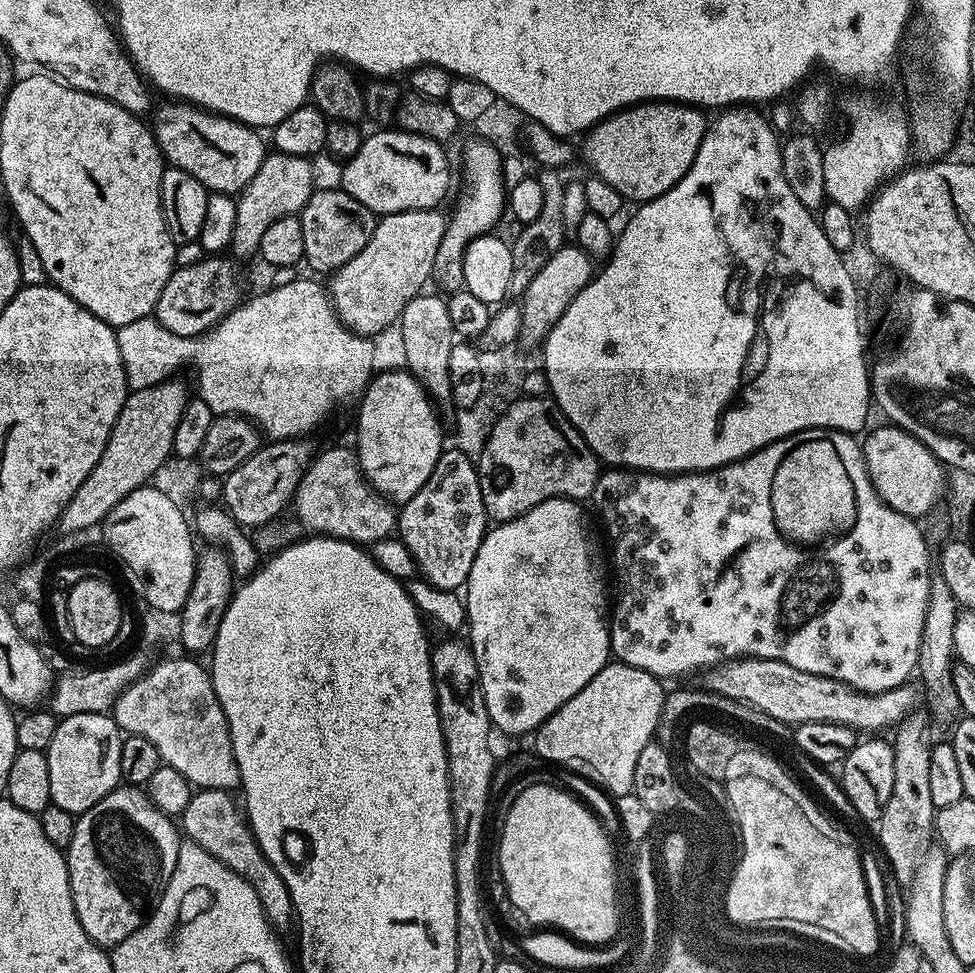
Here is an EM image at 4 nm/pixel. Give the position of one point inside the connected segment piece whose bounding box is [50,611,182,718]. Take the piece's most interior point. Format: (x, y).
(86, 692)

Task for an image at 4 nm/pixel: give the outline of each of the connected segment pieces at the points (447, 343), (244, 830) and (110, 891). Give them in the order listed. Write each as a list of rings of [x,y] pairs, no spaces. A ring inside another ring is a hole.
[[[421,294],[404,307],[398,321],[400,344],[404,347],[407,371],[423,385],[425,392],[437,405],[448,404],[452,399],[450,386],[450,350],[454,343],[448,301],[443,295]]]
[[[223,788],[201,789],[195,793],[180,817],[183,835],[202,846],[212,857],[218,858],[228,869],[234,870],[244,880],[248,882],[260,880],[260,872],[264,872],[264,868],[268,868],[268,872],[276,871],[266,859],[260,844],[245,822],[239,805],[236,806],[231,796],[232,794]]]
[[[117,786],[102,802],[94,802],[90,810],[76,816],[74,838],[66,849],[68,877],[78,922],[82,922],[82,930],[95,944],[111,950],[143,926],[146,913],[163,894],[170,874],[174,874],[181,843],[173,817],[162,814],[152,805],[147,791],[136,786]]]

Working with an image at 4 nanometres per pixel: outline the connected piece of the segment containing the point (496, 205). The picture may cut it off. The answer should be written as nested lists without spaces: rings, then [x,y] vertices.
[[[479,138],[464,148],[462,162],[464,164],[464,198],[459,202],[454,216],[448,220],[447,228],[443,232],[442,241],[438,244],[437,253],[434,254],[433,269],[431,270],[431,283],[439,293],[449,296],[465,289],[465,274],[462,269],[465,265],[465,250],[469,243],[478,236],[487,235],[491,228],[506,210],[506,187],[502,180],[504,160],[500,151],[495,146]]]

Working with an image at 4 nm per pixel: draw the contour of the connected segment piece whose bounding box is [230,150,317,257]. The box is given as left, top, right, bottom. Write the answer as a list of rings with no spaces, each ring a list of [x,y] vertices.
[[[275,150],[265,155],[262,166],[258,166],[258,174],[254,174],[254,178],[244,187],[244,191],[239,193],[236,201],[234,238],[230,248],[231,251],[237,252],[237,257],[248,256],[251,252],[253,255],[260,247],[262,234],[266,234],[267,228],[273,222],[278,222],[278,218],[295,216],[306,206],[317,187],[312,163],[307,156],[295,156]]]

